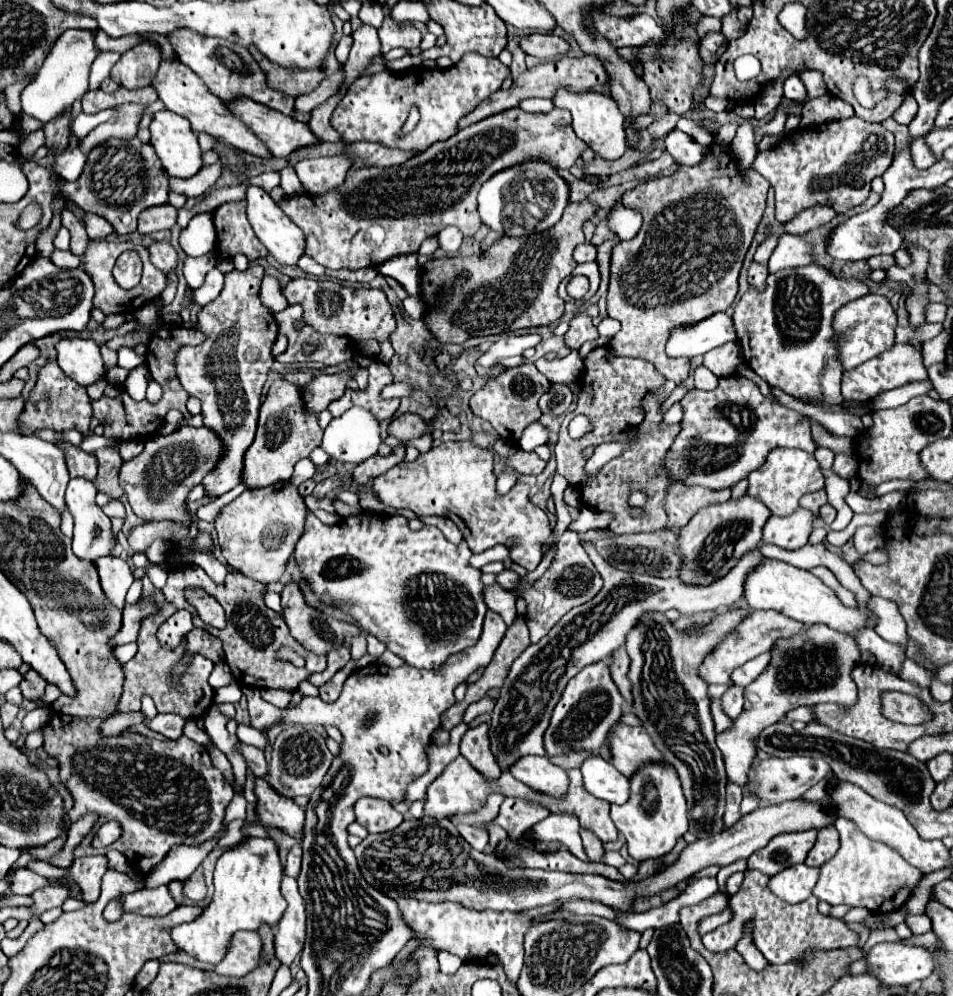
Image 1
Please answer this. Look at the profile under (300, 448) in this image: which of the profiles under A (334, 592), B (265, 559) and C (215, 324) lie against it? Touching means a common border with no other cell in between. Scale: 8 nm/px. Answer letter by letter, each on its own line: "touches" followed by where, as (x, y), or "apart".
A: apart
B: touches (268, 486)
C: touches (251, 444)

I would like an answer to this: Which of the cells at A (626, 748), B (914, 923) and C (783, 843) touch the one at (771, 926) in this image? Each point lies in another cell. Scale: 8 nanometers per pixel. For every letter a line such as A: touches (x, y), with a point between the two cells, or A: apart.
A: apart
B: apart
C: touches (757, 870)

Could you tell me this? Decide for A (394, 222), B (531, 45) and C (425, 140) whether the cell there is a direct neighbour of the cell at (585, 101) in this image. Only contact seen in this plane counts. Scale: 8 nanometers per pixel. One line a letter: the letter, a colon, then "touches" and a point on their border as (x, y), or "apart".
A: touches (572, 126)
B: apart
C: apart

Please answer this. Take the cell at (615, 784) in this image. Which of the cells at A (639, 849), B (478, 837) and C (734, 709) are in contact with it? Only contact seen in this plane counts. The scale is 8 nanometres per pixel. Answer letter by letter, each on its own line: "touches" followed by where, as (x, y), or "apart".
A: touches (628, 795)
B: apart
C: apart

